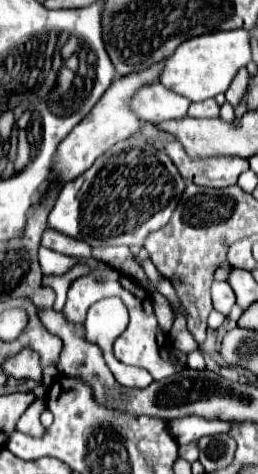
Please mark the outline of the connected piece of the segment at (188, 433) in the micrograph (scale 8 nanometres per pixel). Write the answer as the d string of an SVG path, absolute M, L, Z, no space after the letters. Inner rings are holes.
M199 416L193 418L177 418L169 422L169 430L175 436L179 444L189 444L195 442L207 434L219 434L219 432L229 432L231 424L229 422L217 422L217 420L203 420Z

